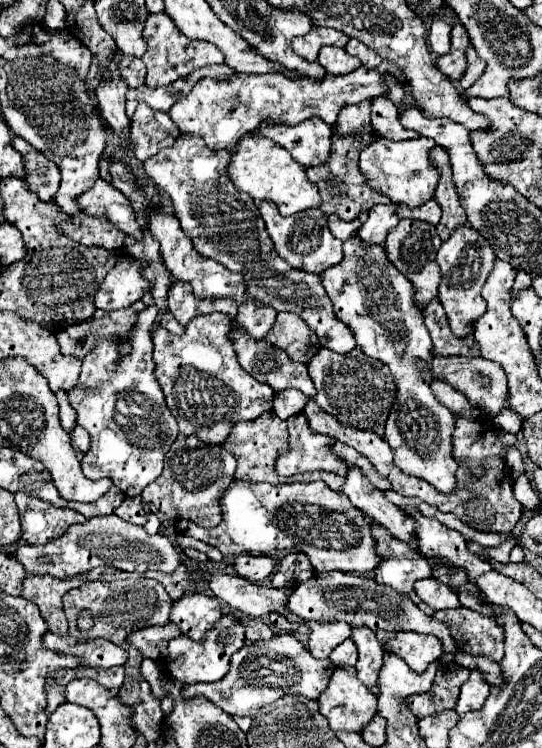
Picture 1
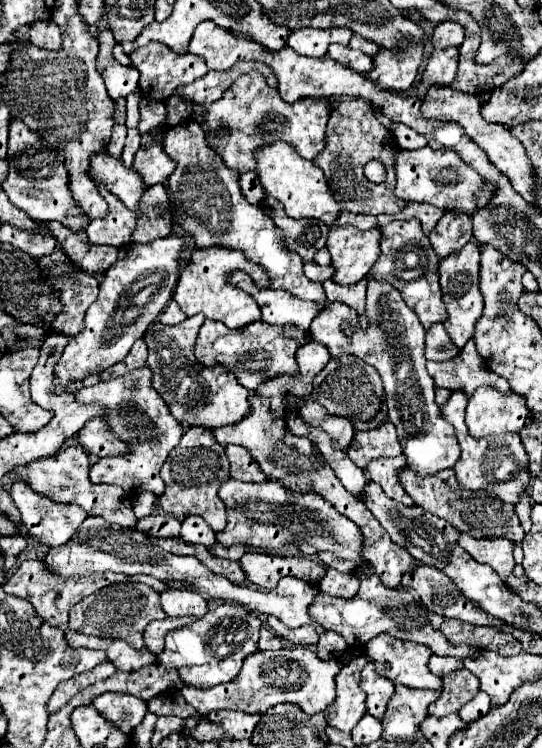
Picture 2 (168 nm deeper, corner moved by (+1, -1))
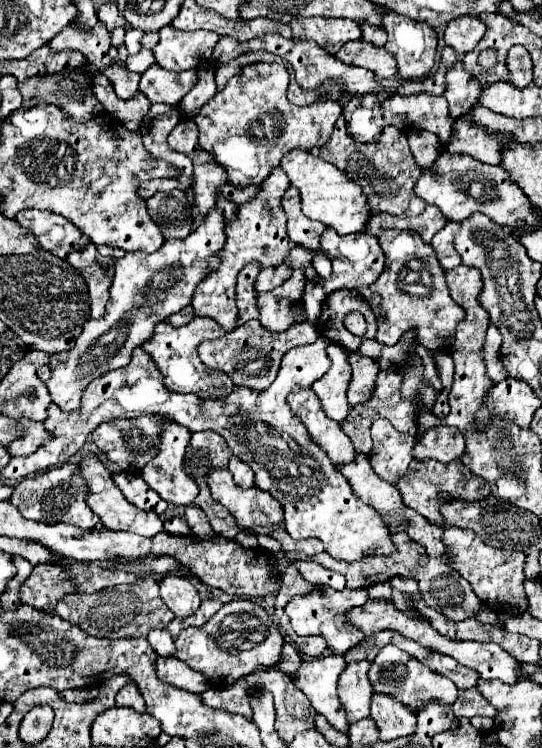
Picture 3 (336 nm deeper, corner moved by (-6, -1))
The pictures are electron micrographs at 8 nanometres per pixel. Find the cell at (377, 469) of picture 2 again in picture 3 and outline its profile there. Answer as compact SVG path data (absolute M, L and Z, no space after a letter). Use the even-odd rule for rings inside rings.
M413 460L409 464L407 472L403 474L403 478L399 478L399 482L395 482L395 488L399 490L403 502L409 508L417 510L433 524L443 524L443 516L439 514L439 500L437 500L439 492L443 492L449 498L461 498L461 500L479 500L479 498L489 496L489 484L483 478L471 474L463 466L461 460L455 460L451 464L441 464L435 460L425 460L425 462Z

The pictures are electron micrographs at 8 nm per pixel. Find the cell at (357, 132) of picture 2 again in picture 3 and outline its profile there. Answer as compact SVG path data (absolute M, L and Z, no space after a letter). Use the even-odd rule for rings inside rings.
M339 118L339 122L335 122L335 130L329 142L323 146L323 150L319 150L319 156L335 164L339 170L343 170L353 182L359 182L363 194L367 194L367 204L371 214L391 214L391 216L411 218L423 212L425 202L413 194L415 180L421 176L421 168L417 166L409 150L407 136L403 130L395 126L385 126L381 134L381 142L361 144L347 134L345 118Z

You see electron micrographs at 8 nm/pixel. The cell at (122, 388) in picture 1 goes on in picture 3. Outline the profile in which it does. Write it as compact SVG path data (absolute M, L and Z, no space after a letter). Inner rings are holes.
M163 422L163 434L161 434L161 444L159 444L159 454L147 462L147 466L143 466L141 470L141 478L169 504L177 504L177 506L187 506L195 500L195 496L199 494L199 488L195 484L195 480L191 476L187 476L181 468L183 462L183 454L187 448L187 442L191 438L191 432L185 426L179 426L177 422Z

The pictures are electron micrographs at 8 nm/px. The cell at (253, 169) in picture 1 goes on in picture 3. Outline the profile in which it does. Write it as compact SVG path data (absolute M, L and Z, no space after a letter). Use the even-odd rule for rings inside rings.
M295 148L281 158L279 166L289 176L289 184L299 190L301 212L309 220L319 220L333 228L337 234L351 234L363 230L363 224L369 220L367 198L361 188L353 180L349 180L335 164L325 162L317 154Z

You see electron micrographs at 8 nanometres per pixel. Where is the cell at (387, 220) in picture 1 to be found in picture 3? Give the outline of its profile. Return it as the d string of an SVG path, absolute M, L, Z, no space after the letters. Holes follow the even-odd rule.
M327 228L325 234L321 236L321 250L325 250L333 262L333 274L329 280L321 280L319 284L307 284L305 286L305 294L303 294L303 302L305 302L305 312L307 312L307 322L315 326L315 322L319 320L319 310L323 300L327 298L327 294L339 290L339 288L347 288L347 290L359 290L369 302L371 308L375 312L379 312L377 304L379 298L371 298L373 292L369 290L369 286L379 278L379 274L383 272L383 264L385 264L385 256L383 250L377 242L375 236L367 234L367 232L359 232L359 234L347 234L347 236L339 236L335 234L335 230Z

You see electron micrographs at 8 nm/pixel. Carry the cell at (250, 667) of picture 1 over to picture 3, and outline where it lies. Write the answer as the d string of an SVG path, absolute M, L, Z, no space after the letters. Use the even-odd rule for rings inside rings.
M321 656L303 660L297 674L291 676L295 686L309 698L313 708L323 714L337 730L347 732L349 724L337 696L337 678L345 670L343 656Z

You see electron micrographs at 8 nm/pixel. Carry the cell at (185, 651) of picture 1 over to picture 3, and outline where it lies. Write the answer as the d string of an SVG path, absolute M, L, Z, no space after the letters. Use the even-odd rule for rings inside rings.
M239 598L223 604L205 626L181 630L175 638L175 646L175 658L183 660L195 672L205 674L213 688L225 688L251 674L257 666L275 666L281 654L283 636L261 606Z

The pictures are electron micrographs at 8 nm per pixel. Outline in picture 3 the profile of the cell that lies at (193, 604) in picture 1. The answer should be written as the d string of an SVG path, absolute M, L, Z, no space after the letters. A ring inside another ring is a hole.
M165 576L161 580L161 598L167 604L167 608L179 616L191 616L199 606L201 606L201 596L199 592L193 588L193 584L189 582L187 576Z

